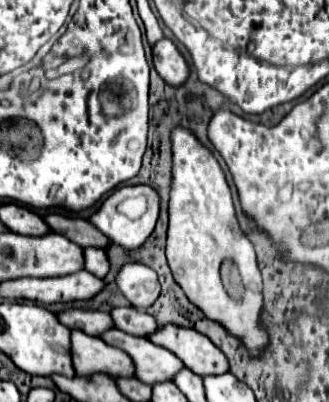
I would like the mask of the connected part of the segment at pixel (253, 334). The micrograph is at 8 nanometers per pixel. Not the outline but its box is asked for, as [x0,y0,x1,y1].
[167,125,267,353]

